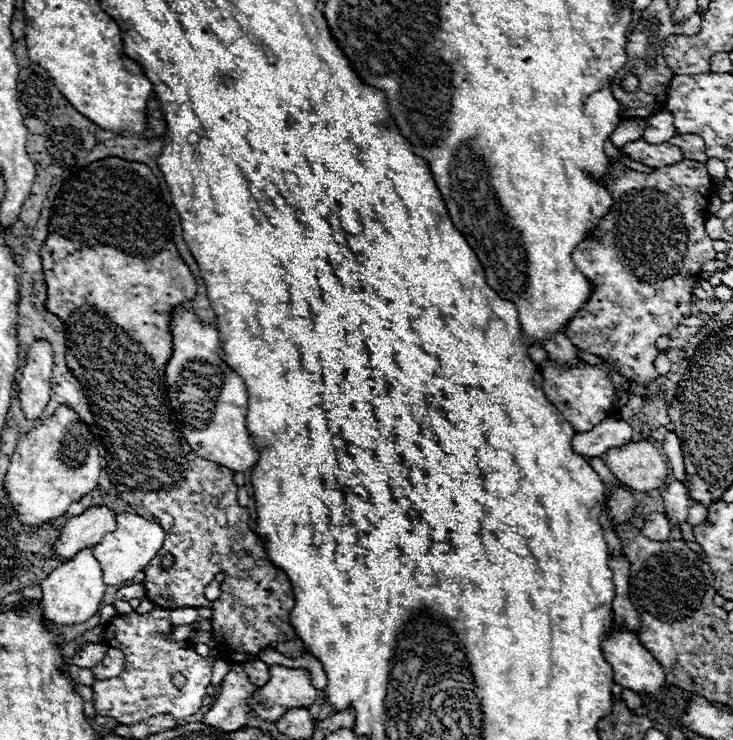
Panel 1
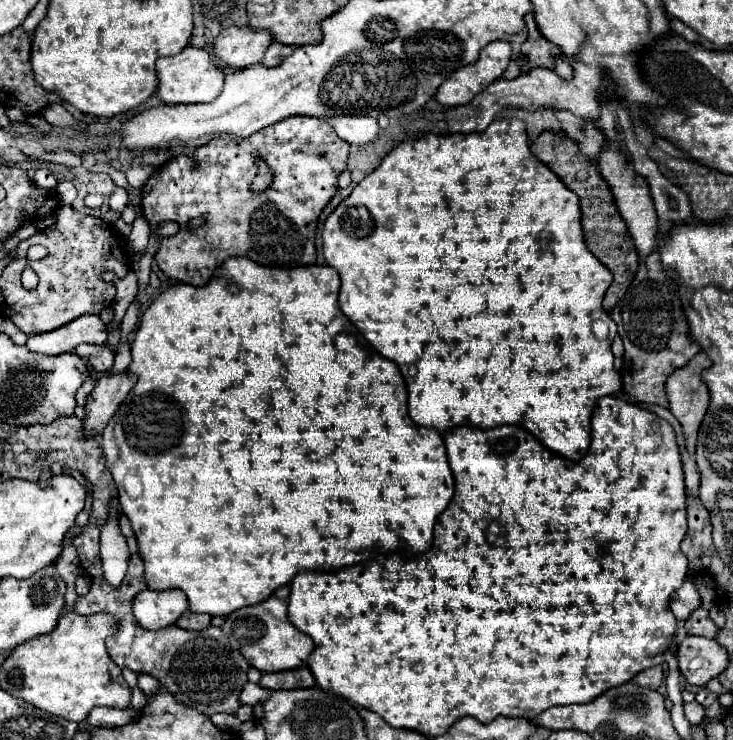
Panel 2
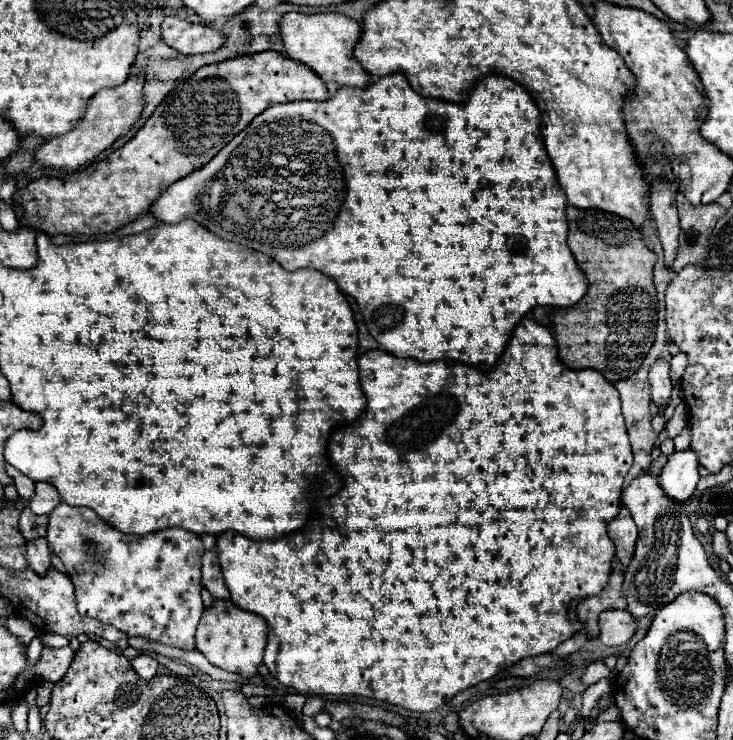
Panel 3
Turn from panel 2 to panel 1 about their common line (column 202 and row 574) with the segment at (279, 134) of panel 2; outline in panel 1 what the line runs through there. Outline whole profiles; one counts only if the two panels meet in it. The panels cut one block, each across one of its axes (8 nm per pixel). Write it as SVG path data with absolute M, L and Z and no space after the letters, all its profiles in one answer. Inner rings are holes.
M116 156L96 160L82 168L74 178L62 184L54 198L48 236L40 250L40 258L48 288L44 306L64 320L68 346L66 364L76 380L80 380L96 426L104 432L100 434L100 440L110 482L136 514L146 520L156 520L166 532L164 548L160 548L156 560L144 568L146 576L142 584L146 596L150 600L168 600L160 602L164 608L212 608L212 636L220 658L228 664L250 662L264 648L276 648L290 658L300 656L304 646L288 624L290 610L294 608L292 586L286 574L268 560L264 544L250 530L248 510L238 506L236 500L238 486L232 480L234 472L192 452L178 430L176 416L166 396L164 366L172 354L170 310L194 298L196 280L172 244L172 220L160 194L158 178L146 164L128 162ZM168 552L174 556L174 564L170 570L164 570L162 556ZM220 572L224 572L220 598L210 602L204 598L204 590Z

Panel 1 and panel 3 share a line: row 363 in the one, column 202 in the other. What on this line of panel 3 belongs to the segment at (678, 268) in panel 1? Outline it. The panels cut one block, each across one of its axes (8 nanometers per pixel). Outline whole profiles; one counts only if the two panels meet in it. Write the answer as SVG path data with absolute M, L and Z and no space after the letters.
M214 600L212 606L204 608L202 612L196 632L196 650L202 652L210 664L226 672L236 672L242 678L252 678L258 674L258 666L262 664L266 636L268 624L262 620L262 616L244 612L232 600Z

